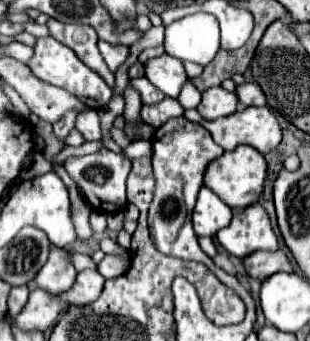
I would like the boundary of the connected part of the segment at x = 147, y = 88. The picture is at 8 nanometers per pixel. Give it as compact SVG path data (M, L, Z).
M145 76L143 78L135 78L133 82L129 82L129 86L133 86L139 94L141 94L141 102L151 106L151 104L157 104L161 102L165 96L161 94L161 90L157 90Z

